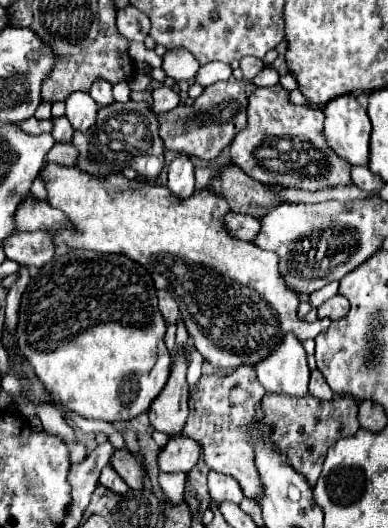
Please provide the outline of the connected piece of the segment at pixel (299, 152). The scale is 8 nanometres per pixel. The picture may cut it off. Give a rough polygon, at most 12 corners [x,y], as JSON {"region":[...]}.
{"region":[[282,85],[250,95],[230,145],[252,179],[350,185],[330,151],[324,113],[294,105]]}

